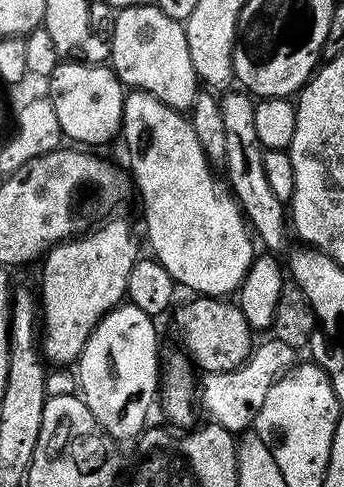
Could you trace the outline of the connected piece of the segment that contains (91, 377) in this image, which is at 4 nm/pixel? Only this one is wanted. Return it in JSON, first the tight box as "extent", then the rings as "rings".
{"extent":[75,302,163,440],"rings":[[[122,302],[120,307],[113,308],[97,322],[91,337],[87,337],[87,345],[83,345],[83,353],[77,358],[75,374],[79,394],[110,439],[136,440],[146,430],[145,418],[153,407],[153,399],[155,403],[158,398],[163,363],[159,355],[157,359],[157,327],[153,323],[156,323],[154,316],[143,313],[143,309],[139,309],[134,303]]]}

